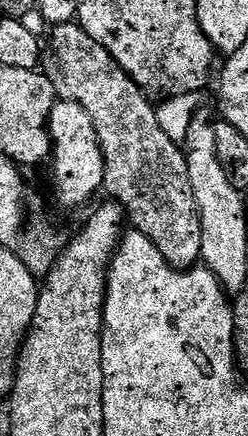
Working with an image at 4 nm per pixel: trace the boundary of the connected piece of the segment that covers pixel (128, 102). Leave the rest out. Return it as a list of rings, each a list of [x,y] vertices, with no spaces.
[[[77,21],[69,22],[63,26],[55,26],[49,33],[50,43],[48,41],[45,43],[42,52],[42,61],[40,63],[41,73],[46,74],[48,80],[52,80],[52,88],[54,89],[55,95],[61,101],[78,102],[80,108],[84,108],[88,112],[88,116],[92,116],[94,131],[98,133],[98,147],[101,148],[102,155],[104,156],[102,190],[105,193],[110,193],[107,195],[121,206],[123,215],[128,219],[129,225],[133,229],[139,230],[144,236],[148,236],[148,240],[152,240],[152,244],[156,244],[160,256],[164,256],[164,260],[168,260],[168,264],[172,268],[176,270],[193,270],[202,261],[202,225],[200,224],[200,212],[196,204],[196,195],[192,192],[192,180],[188,176],[188,160],[186,159],[185,149],[179,143],[173,142],[167,133],[160,128],[155,103],[150,103],[153,101],[126,75],[124,68],[120,68],[120,64],[116,64],[116,60],[112,60],[112,56],[108,51],[100,44],[96,44],[96,40],[92,40],[92,36],[88,36],[88,32],[84,32],[84,28],[79,26]]]

